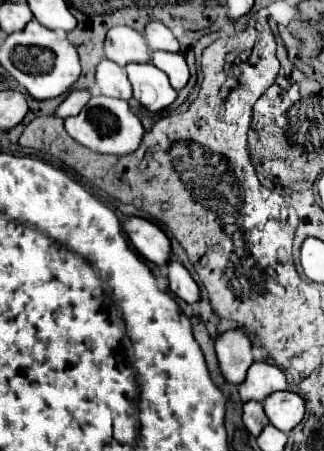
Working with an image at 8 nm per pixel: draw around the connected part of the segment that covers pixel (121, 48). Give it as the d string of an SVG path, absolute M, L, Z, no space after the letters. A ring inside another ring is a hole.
M113 26L107 32L105 54L119 66L127 66L131 62L151 62L151 50L149 46L145 46L143 34L133 30L131 26Z

